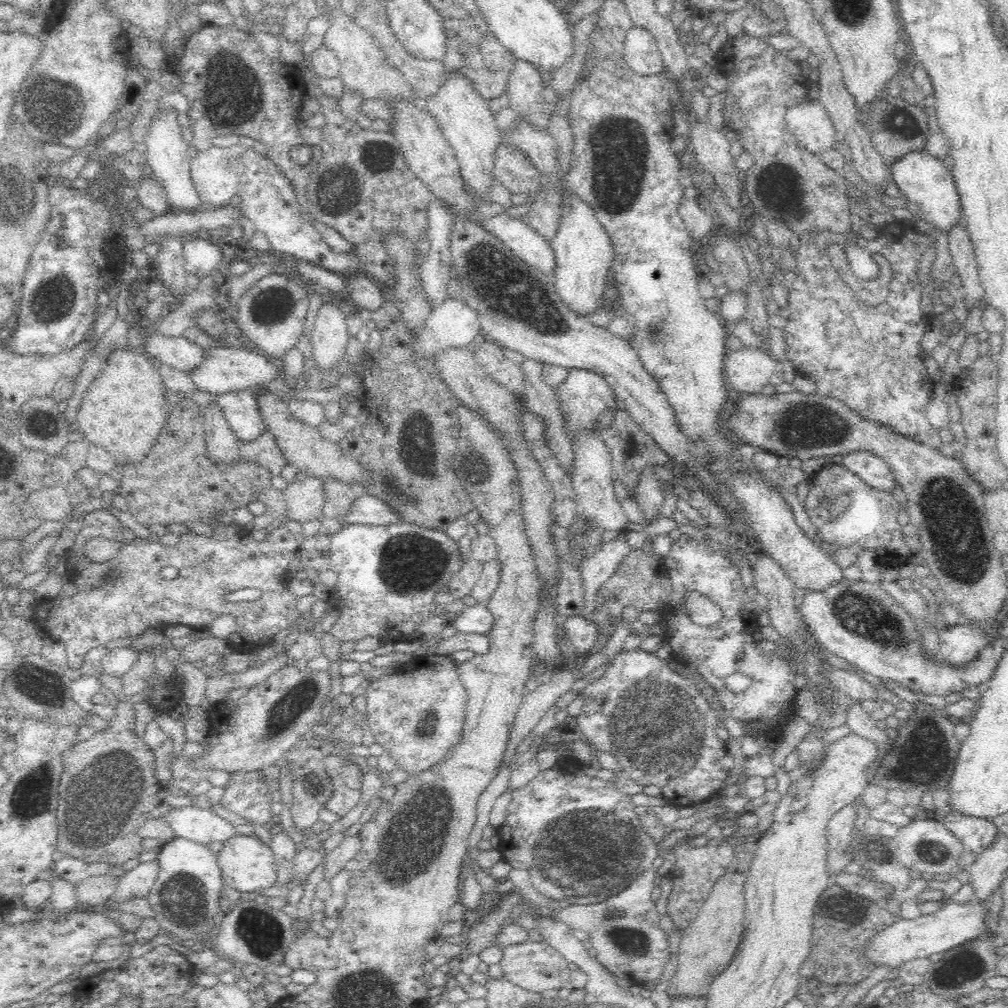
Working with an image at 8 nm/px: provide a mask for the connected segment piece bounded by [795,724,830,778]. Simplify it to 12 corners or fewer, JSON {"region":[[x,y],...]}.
{"region":[[811,725],[795,747],[801,776],[814,776],[830,744],[820,738],[826,731]]}

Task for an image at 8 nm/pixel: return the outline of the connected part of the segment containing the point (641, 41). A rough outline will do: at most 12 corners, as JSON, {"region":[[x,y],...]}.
{"region":[[635,25],[624,59],[640,76],[665,74],[655,36]]}

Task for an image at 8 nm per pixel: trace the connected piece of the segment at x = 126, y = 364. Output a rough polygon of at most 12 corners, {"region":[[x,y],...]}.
{"region":[[114,352],[75,429],[140,464],[173,407],[151,358]]}

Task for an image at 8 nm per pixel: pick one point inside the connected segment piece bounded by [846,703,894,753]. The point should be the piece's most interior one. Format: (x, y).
(860, 724)

